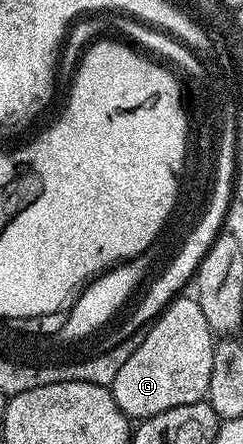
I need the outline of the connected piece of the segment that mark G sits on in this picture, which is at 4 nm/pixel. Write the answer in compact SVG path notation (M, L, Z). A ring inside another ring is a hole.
M185 295L171 300L170 304L159 313L154 323L146 329L145 340L141 346L126 359L125 366L121 367L109 386L117 406L132 421L147 420L153 414L173 410L173 406L196 404L206 397L217 340L209 322L205 322L205 314L201 314L201 306L190 295Z

